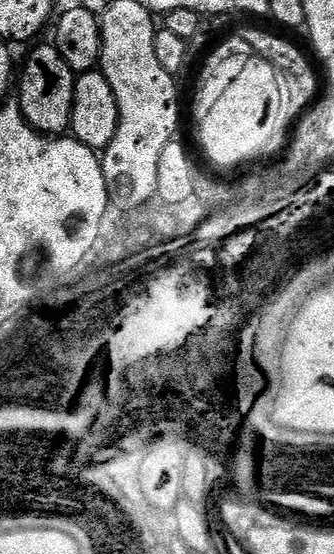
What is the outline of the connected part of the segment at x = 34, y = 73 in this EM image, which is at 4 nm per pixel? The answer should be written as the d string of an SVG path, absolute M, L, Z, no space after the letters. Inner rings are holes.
M51 42L36 47L28 55L24 63L24 72L19 72L18 87L20 91L20 109L25 121L43 136L63 136L72 126L72 106L74 105L74 89L76 75L62 61L62 53Z

